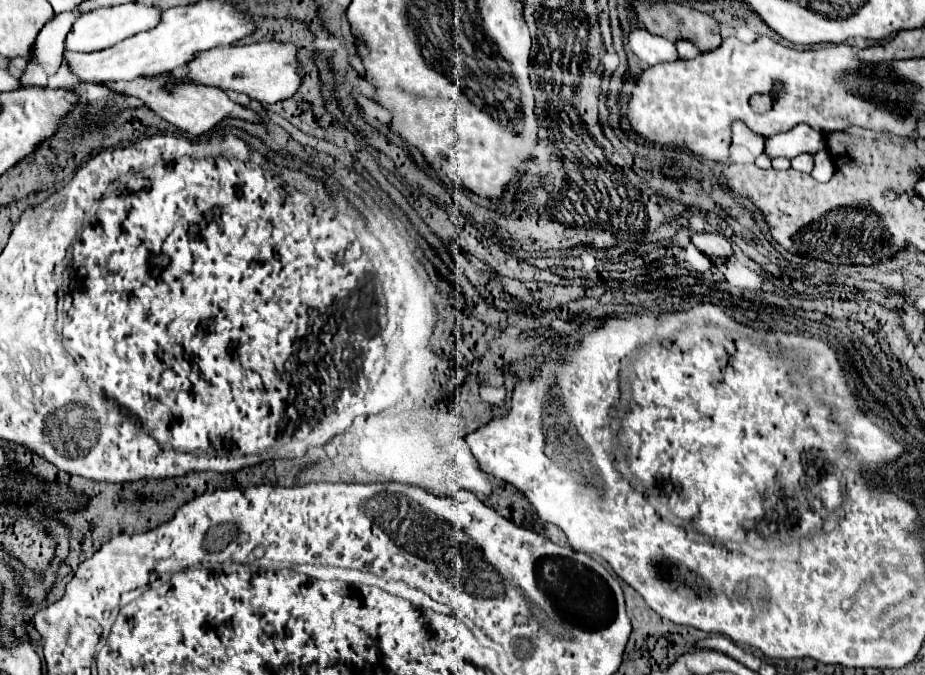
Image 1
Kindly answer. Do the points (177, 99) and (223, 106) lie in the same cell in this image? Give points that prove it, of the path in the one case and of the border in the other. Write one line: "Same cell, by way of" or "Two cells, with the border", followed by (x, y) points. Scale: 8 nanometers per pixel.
Same cell, by way of (200, 104)

